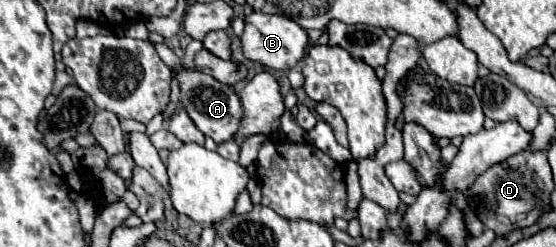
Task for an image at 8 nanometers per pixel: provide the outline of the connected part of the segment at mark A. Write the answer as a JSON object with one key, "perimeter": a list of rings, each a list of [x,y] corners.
{"perimeter":[[[154,44],[156,52],[160,54],[160,58],[164,60],[166,66],[170,66],[172,70],[176,68],[178,72],[178,80],[180,80],[180,92],[182,92],[182,106],[186,108],[188,116],[194,120],[194,124],[206,134],[210,136],[216,144],[222,144],[222,142],[228,142],[236,136],[236,130],[240,130],[240,118],[242,118],[242,106],[240,106],[240,98],[236,96],[236,92],[214,80],[212,76],[208,74],[202,74],[202,72],[186,72],[180,64],[180,58],[166,46],[166,44]]]}

